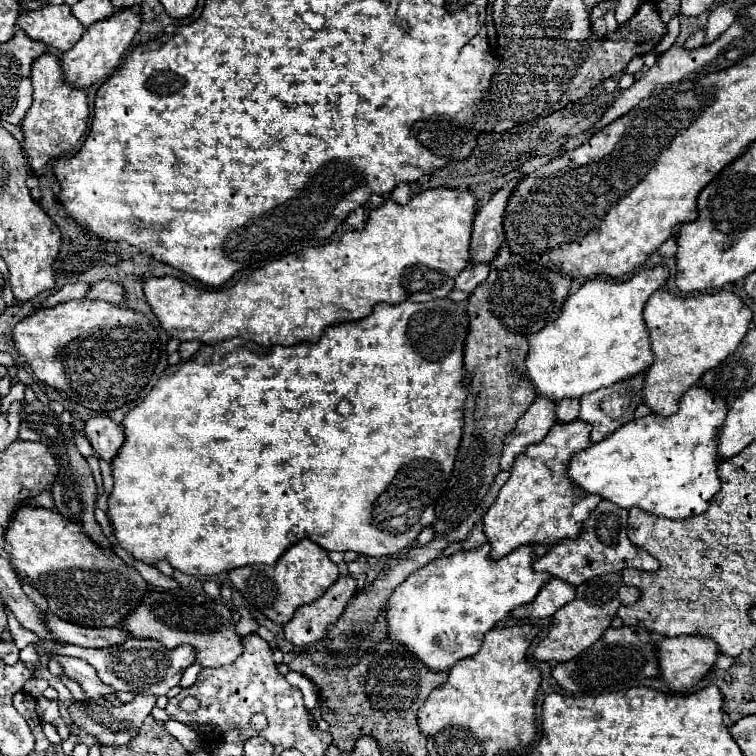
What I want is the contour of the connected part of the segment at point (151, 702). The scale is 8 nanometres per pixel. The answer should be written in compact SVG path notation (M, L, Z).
M137 695L131 703L121 705L121 707L113 705L107 699L91 699L91 701L83 701L83 703L75 701L67 709L67 721L73 723L75 727L83 729L91 737L95 737L101 745L123 745L123 743L129 743L139 733L141 723L155 707L155 701L157 701L155 695Z

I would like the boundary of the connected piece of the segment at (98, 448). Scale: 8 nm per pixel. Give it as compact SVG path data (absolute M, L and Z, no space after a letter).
M107 415L89 417L85 421L83 431L85 431L85 437L89 439L91 447L95 449L95 453L105 461L111 461L113 455L123 445L123 429L121 429L121 425L113 423Z

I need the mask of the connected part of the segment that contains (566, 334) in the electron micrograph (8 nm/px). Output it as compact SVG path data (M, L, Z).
M659 265L659 267L655 267L655 269L637 271L637 273L633 273L627 281L609 281L609 279L591 279L591 281L585 281L575 293L569 295L569 299L563 303L563 309L561 309L561 313L559 313L559 317L557 317L555 321L549 321L541 331L537 331L537 333L533 333L533 335L527 335L529 353L527 353L525 363L523 363L523 365L525 365L525 373L517 373L517 377L519 377L519 379L527 379L527 381L537 389L537 395L547 397L549 401L561 401L561 399L579 399L579 397L583 397L585 393L593 393L593 391L597 391L597 389L601 389L601 387L611 387L611 385L615 385L615 383L619 383L619 381L625 381L625 379L629 379L629 377L635 377L635 375L643 373L643 371L653 363L653 353L651 353L651 347L649 347L649 331L647 331L647 327L645 327L645 321L643 321L643 305L645 305L647 299L655 293L655 289L659 289L659 287L665 283L667 275L669 275L669 271L667 271L663 265Z

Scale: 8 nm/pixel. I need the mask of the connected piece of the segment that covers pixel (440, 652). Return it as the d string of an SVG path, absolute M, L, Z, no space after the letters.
M489 543L471 551L457 551L453 555L442 556L425 567L413 571L389 597L387 601L387 637L393 643L403 645L411 655L415 655L429 671L445 673L459 659L471 657L481 649L481 641L487 631L491 631L509 611L535 599L543 583L551 575L533 571L533 551L531 547L519 547L505 555L503 559L489 559Z

